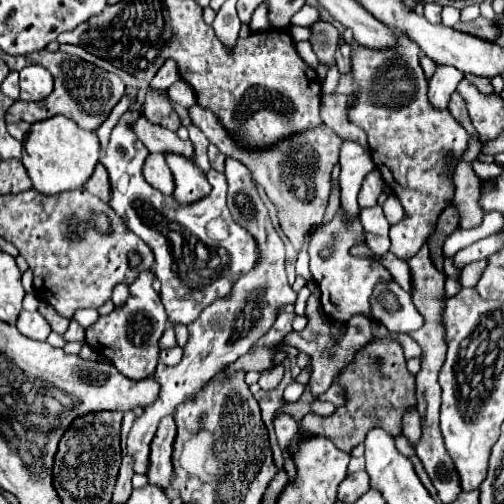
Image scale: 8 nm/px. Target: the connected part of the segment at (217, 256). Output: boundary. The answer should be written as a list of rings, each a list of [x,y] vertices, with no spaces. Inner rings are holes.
[[[131,112],[121,116],[121,122],[113,128],[109,146],[101,164],[107,168],[111,184],[109,206],[125,220],[127,228],[145,240],[155,252],[155,278],[161,282],[161,302],[165,306],[171,326],[189,326],[199,314],[211,306],[217,298],[229,298],[233,284],[259,264],[259,248],[249,230],[239,226],[225,204],[227,180],[221,172],[209,170],[207,180],[211,192],[191,204],[179,204],[173,196],[161,194],[157,188],[145,182],[141,174],[141,164],[149,150],[129,132],[129,122],[135,120]],[[215,220],[213,230],[209,228]],[[203,246],[207,254],[201,258],[197,248]]]

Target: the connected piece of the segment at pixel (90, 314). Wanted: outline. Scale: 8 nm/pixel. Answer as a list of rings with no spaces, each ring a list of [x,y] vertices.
[[[81,310],[81,312],[77,312],[77,316],[75,316],[75,320],[81,324],[81,326],[91,326],[95,320],[99,318],[99,312],[97,310]]]

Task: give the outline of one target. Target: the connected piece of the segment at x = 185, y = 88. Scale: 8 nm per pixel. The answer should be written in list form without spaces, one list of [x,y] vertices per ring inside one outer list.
[[[177,80],[171,88],[167,88],[167,96],[169,96],[169,100],[173,100],[185,108],[196,104],[194,90],[185,80]]]

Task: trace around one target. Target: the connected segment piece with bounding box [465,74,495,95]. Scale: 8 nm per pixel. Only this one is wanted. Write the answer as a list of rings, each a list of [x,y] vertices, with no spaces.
[[[466,74],[465,78],[469,80],[471,83],[475,84],[478,90],[484,95],[490,95],[495,93],[494,88],[490,83],[490,79],[485,77],[473,76],[471,74]]]

